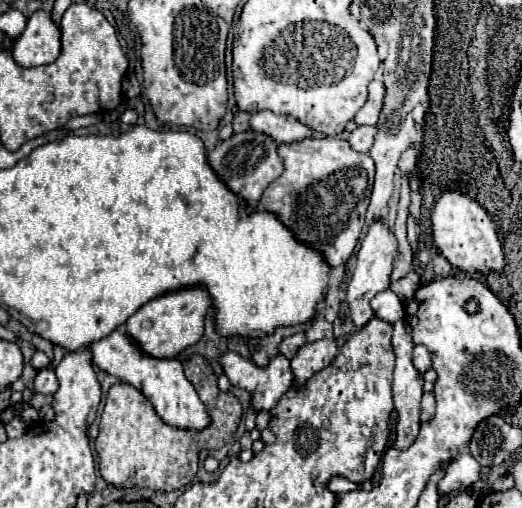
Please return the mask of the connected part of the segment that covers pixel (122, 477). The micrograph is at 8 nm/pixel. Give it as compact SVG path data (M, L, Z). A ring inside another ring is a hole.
M191 356L183 362L184 373L193 384L199 398L209 408L213 422L201 432L171 428L153 410L149 400L131 384L115 384L105 402L105 410L99 422L99 436L95 450L99 452L99 474L109 486L115 488L151 488L155 492L173 492L187 484L197 474L199 452L223 448L237 432L241 420L241 404L235 396L217 388L217 378L201 356Z

